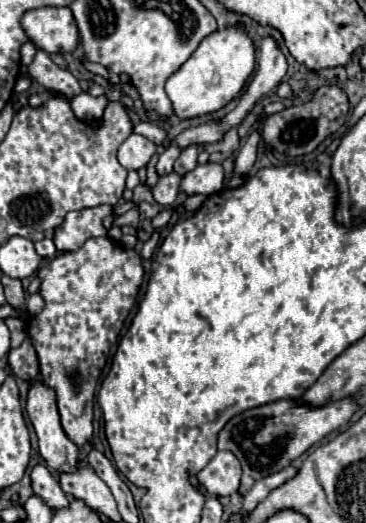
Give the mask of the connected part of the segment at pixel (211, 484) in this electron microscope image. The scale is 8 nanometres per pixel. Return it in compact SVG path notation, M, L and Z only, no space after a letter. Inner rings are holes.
M218 451L210 463L196 473L198 483L216 497L228 497L236 493L242 477L240 461L230 451Z

